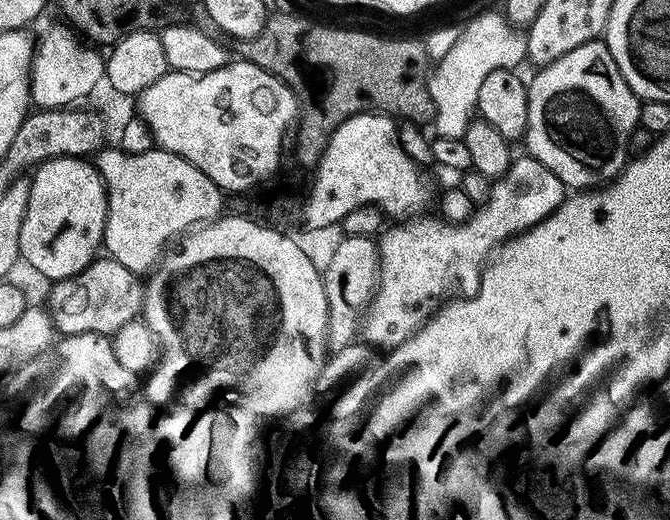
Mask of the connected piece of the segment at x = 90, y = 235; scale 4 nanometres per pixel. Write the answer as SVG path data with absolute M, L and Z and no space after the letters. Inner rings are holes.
M55 156L39 161L32 174L28 185L30 196L20 231L20 255L23 263L26 262L34 271L41 272L48 282L65 280L92 263L97 255L96 247L101 247L108 222L108 191L104 188L104 180L95 163L79 156Z

